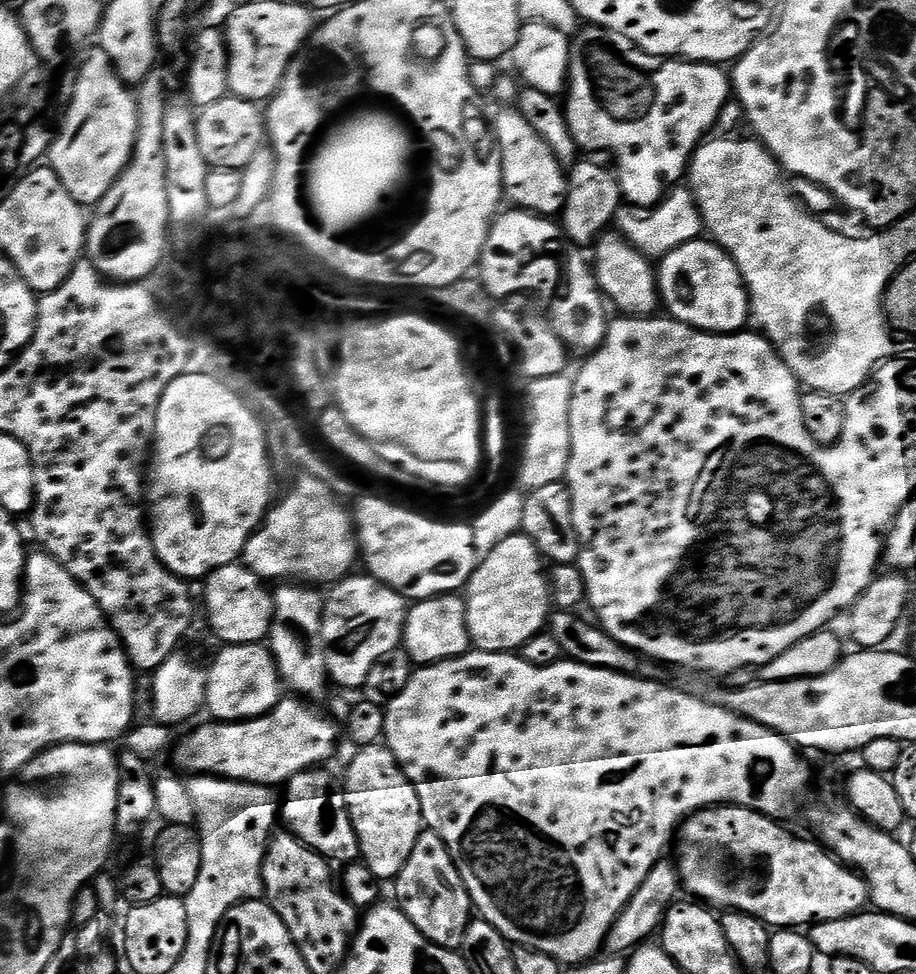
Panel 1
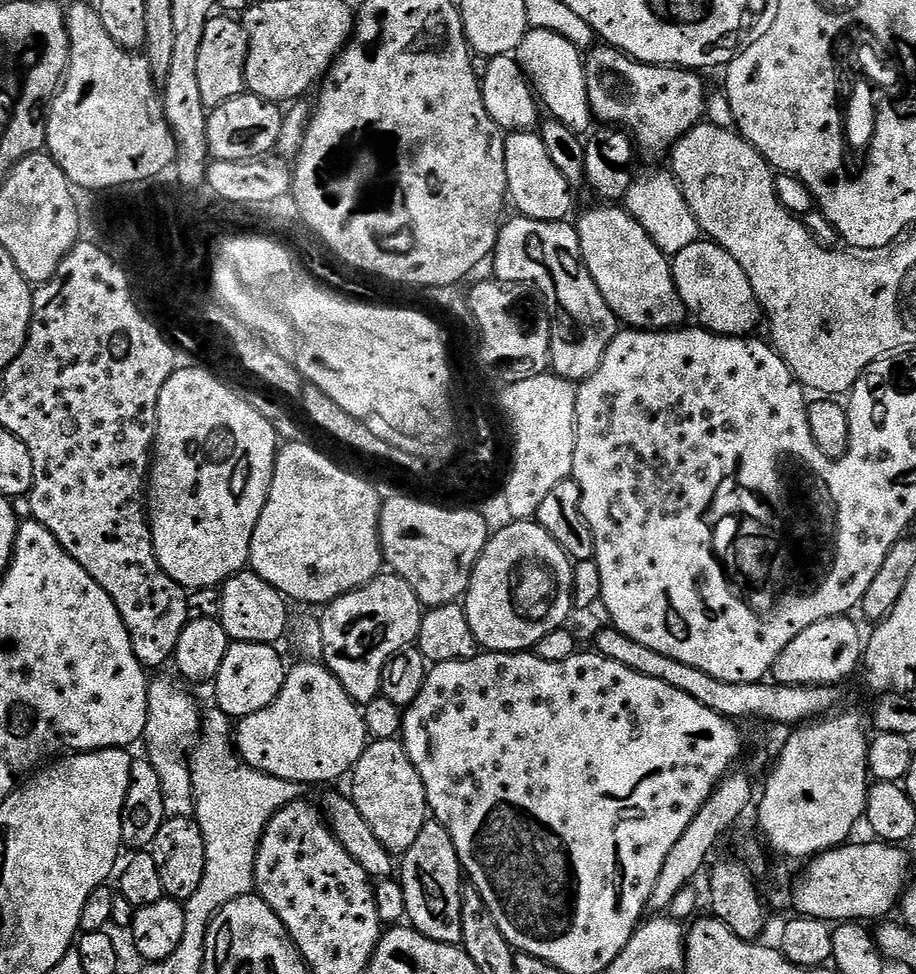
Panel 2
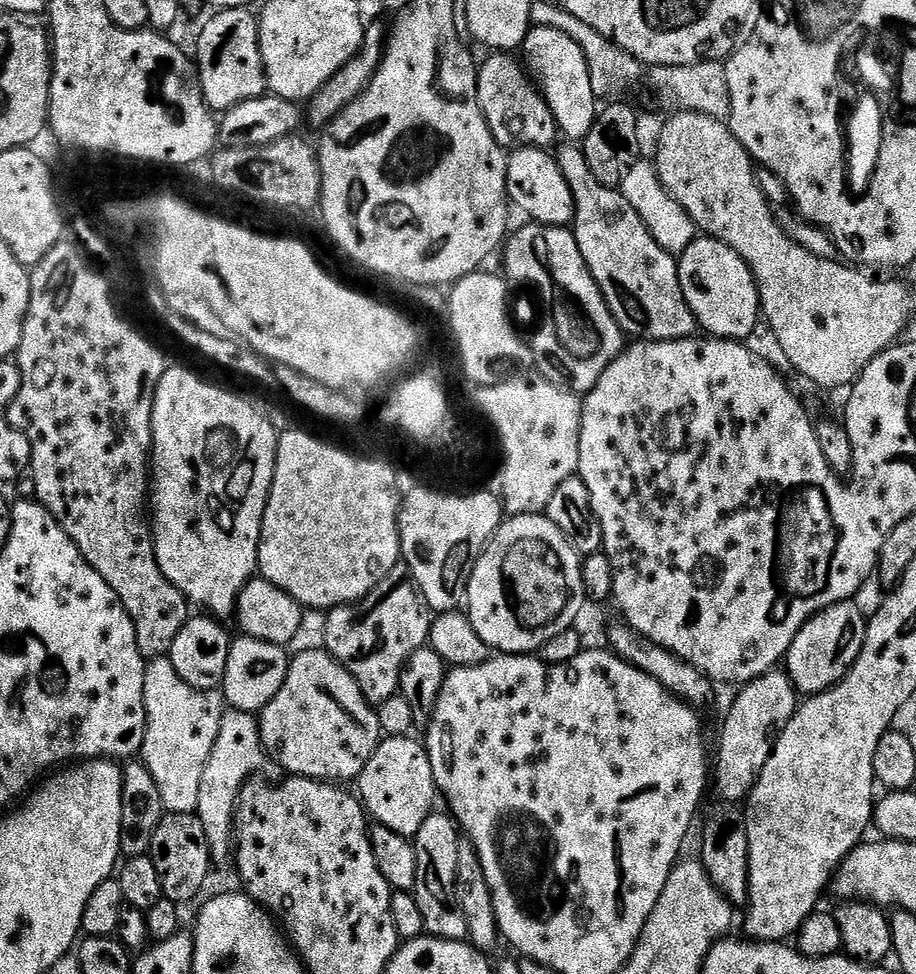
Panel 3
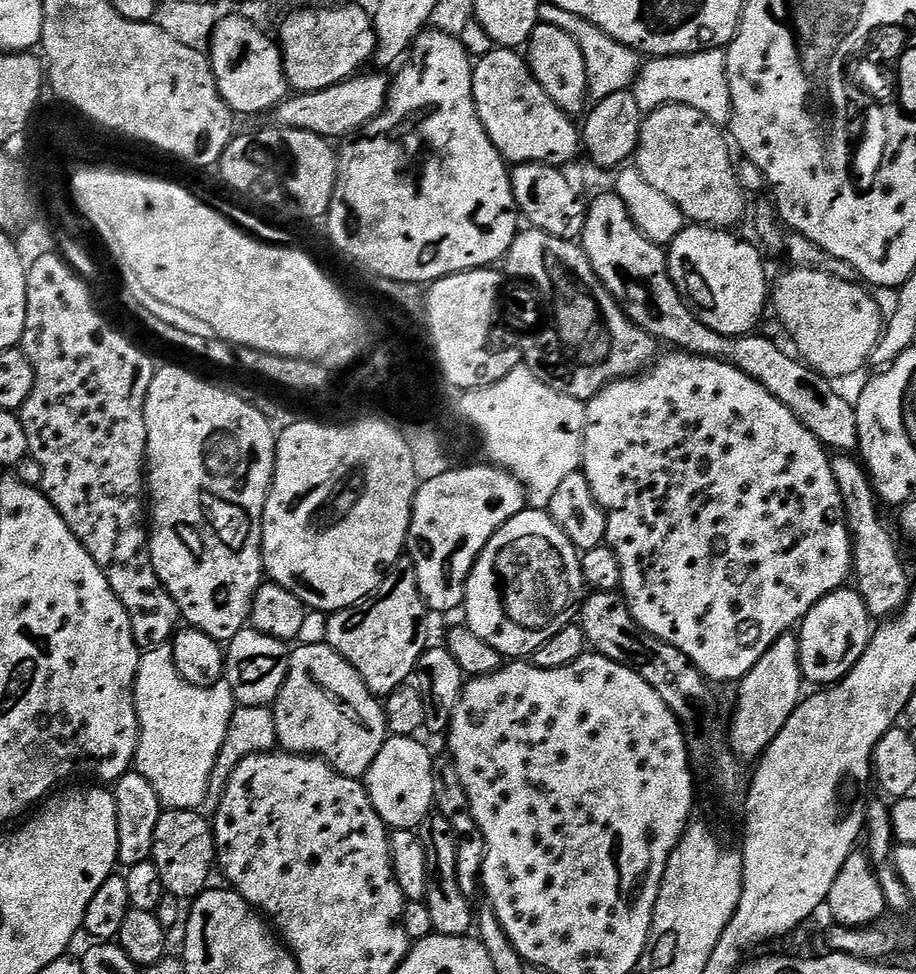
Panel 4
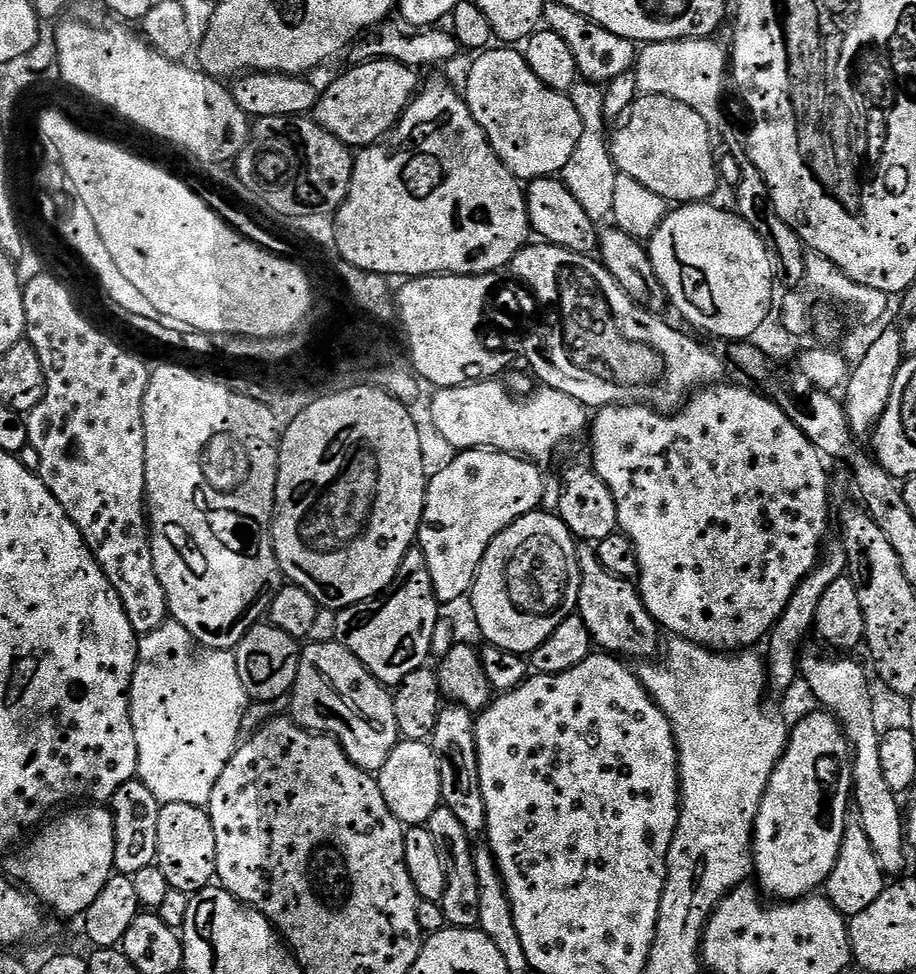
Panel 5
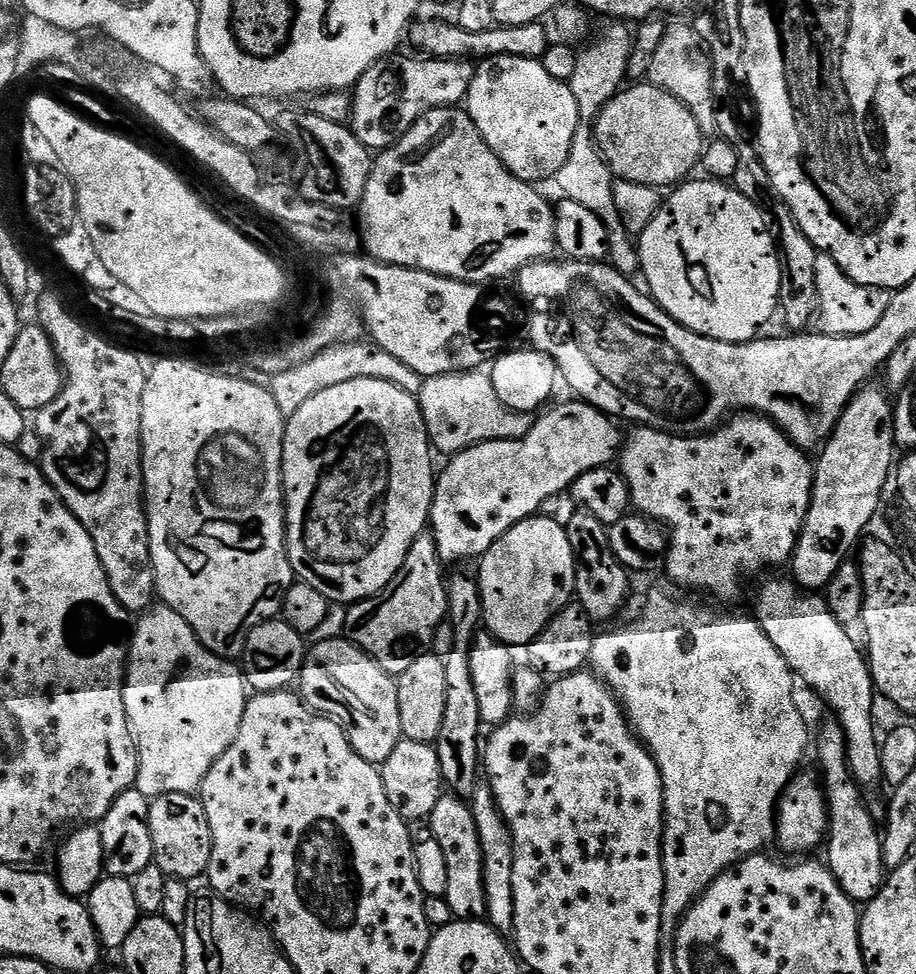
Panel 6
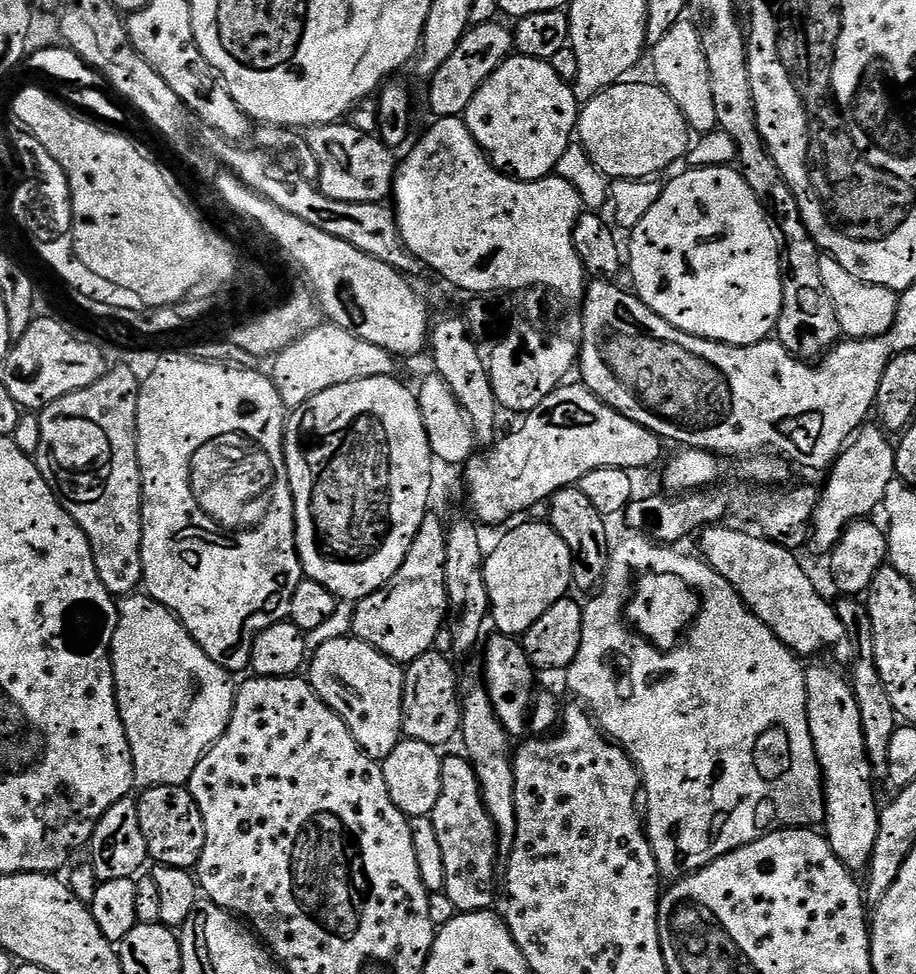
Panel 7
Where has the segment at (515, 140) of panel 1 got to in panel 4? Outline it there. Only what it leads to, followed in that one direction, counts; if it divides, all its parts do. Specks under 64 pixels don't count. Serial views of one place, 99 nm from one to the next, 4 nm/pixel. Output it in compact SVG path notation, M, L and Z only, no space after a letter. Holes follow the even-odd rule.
M517 164L510 172L512 189L521 217L531 227L563 240L575 241L584 234L588 217L586 200L576 193L577 185L572 185L560 172L563 171L551 164Z

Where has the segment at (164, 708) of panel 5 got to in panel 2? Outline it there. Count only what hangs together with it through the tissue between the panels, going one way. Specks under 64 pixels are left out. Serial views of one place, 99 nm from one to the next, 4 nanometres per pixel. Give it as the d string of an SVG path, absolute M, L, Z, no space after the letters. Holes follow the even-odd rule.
M153 679L148 685L148 718L144 744L148 746L146 752L148 759L156 769L159 781L162 785L162 803L166 806L166 817L196 815L196 803L194 802L194 786L192 784L192 772L188 761L188 751L197 739L202 712L198 710L195 702L176 685L168 680Z

